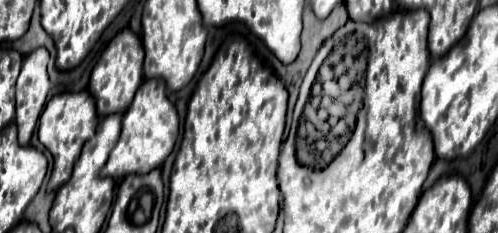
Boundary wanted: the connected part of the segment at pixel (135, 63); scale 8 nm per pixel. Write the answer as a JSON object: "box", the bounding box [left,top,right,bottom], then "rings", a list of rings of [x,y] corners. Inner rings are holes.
{"box":[88,28,144,118],"rings":[[[130,28],[120,30],[108,42],[108,46],[104,48],[100,60],[96,62],[96,66],[90,74],[90,84],[88,84],[88,92],[94,96],[96,112],[100,118],[114,114],[114,112],[124,112],[130,106],[134,92],[138,90],[138,86],[142,82],[142,60],[144,60],[142,42]]]}

